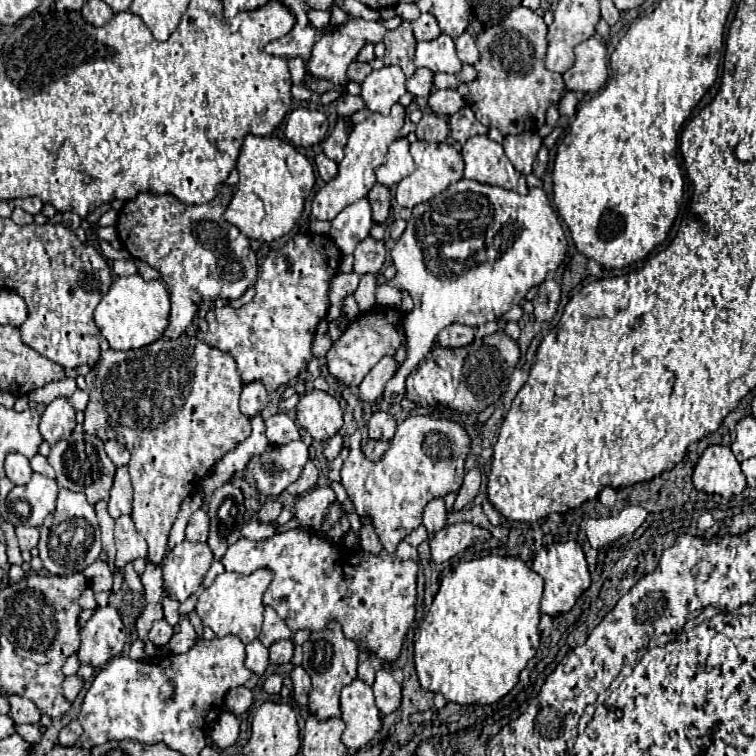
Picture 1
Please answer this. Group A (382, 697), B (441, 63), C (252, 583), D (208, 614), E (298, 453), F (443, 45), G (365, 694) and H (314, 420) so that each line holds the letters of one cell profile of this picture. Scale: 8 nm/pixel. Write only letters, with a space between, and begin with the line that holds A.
A
B F
C D
E
G
H

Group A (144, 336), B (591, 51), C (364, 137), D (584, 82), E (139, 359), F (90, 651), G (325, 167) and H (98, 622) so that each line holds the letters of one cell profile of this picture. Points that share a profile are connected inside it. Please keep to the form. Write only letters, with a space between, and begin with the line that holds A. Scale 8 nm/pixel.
A
B D
C
E
F H
G

